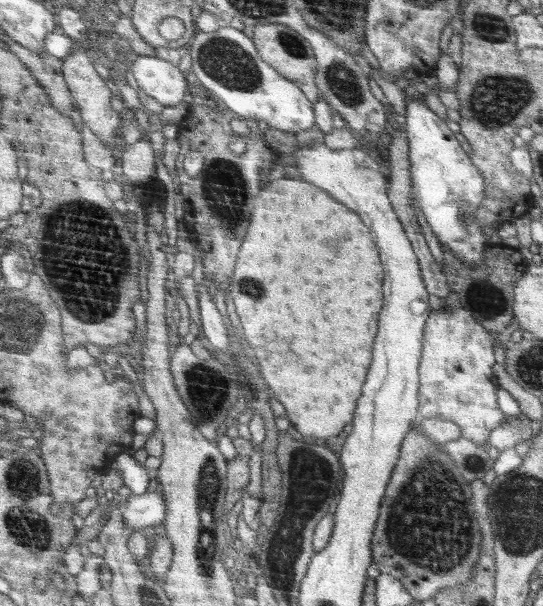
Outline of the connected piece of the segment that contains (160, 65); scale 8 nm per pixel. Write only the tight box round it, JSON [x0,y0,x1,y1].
[129,55,189,106]

